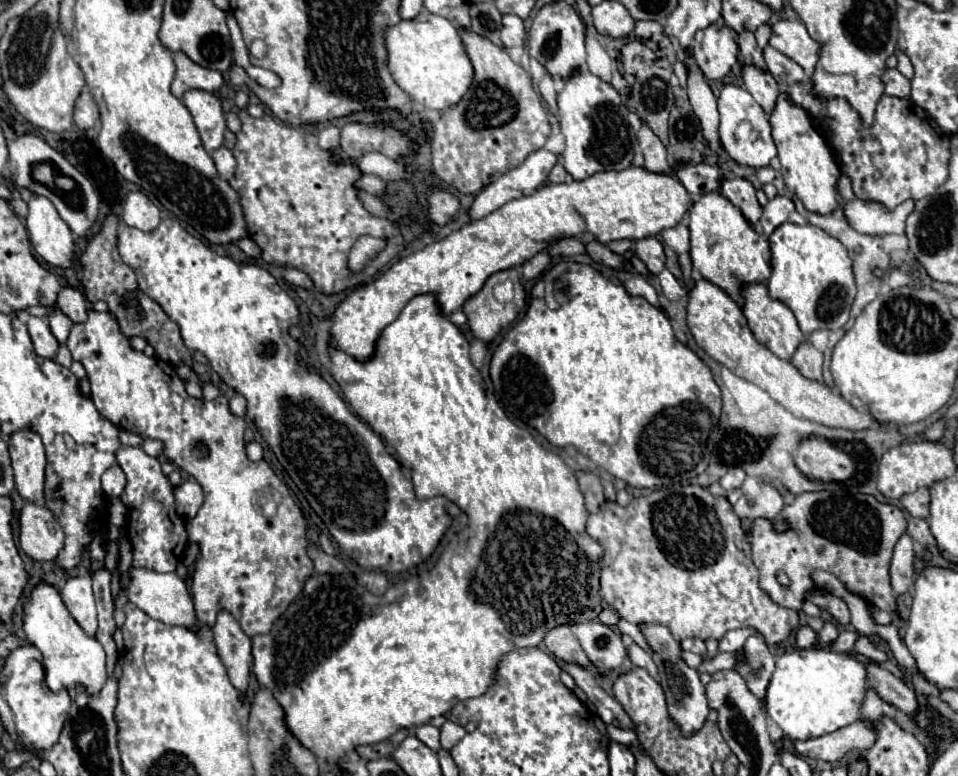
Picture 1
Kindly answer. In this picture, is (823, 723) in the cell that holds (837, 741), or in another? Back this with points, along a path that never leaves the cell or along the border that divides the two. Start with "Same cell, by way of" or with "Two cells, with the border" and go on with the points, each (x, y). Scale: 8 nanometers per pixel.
Two cells, with the border (801, 740), (828, 735), (833, 733), (833, 731), (837, 731), (837, 729), (841, 729), (841, 727), (846, 727), (857, 721)

